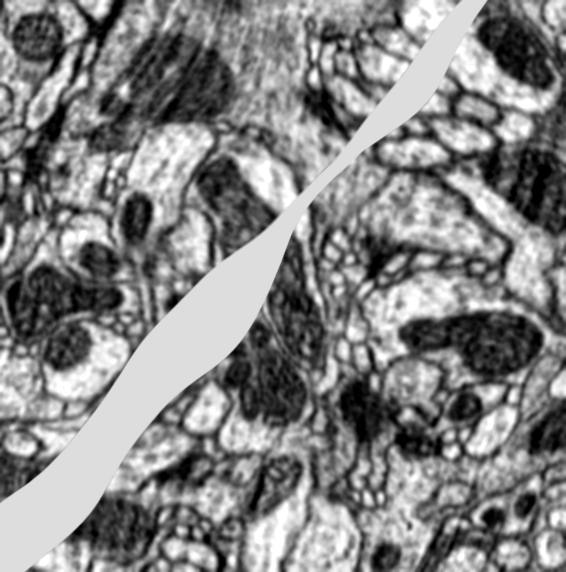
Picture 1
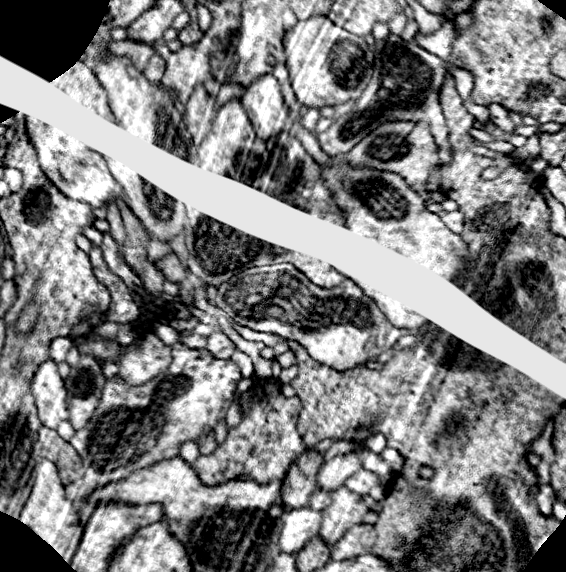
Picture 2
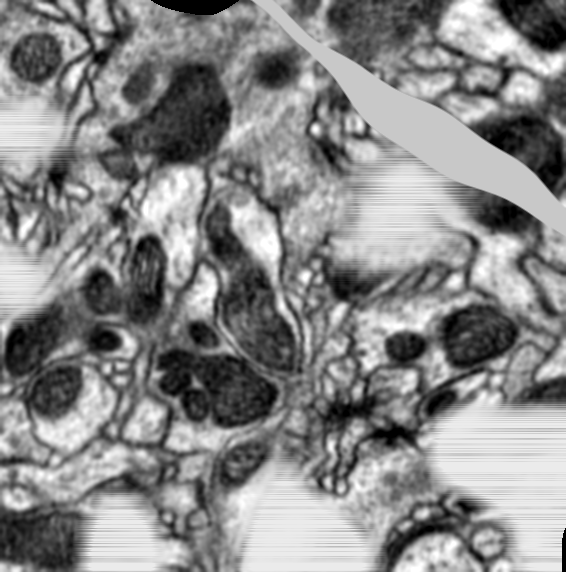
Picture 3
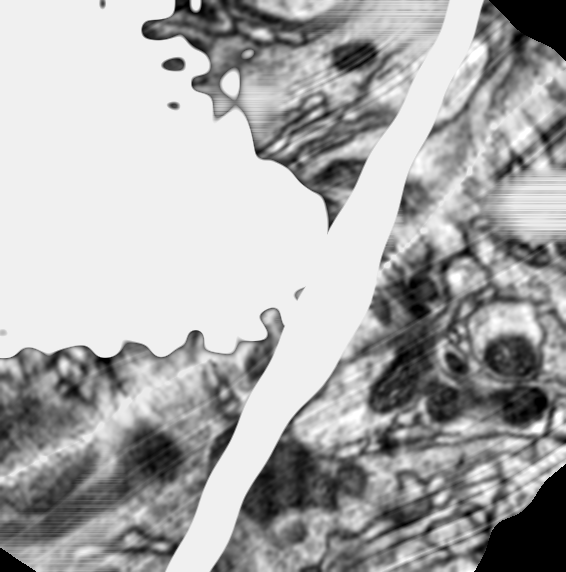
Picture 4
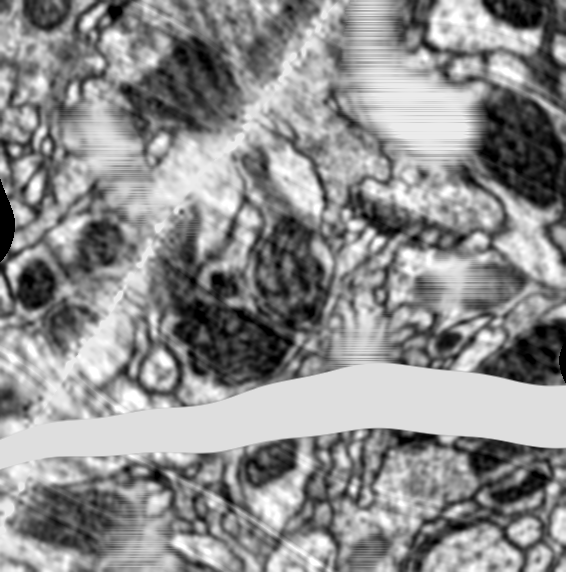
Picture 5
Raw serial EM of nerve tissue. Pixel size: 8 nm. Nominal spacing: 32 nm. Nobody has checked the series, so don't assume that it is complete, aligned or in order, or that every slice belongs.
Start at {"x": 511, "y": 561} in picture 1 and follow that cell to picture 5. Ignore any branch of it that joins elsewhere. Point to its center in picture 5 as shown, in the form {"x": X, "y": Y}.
{"x": 527, "y": 530}

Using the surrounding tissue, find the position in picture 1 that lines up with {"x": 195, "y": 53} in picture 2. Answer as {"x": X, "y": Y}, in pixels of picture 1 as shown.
{"x": 201, "y": 502}

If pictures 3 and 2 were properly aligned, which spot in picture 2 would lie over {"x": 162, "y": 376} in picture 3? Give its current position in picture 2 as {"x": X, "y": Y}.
{"x": 289, "y": 153}

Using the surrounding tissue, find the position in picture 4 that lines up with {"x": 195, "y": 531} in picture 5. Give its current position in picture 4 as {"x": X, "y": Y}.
{"x": 522, "y": 165}

